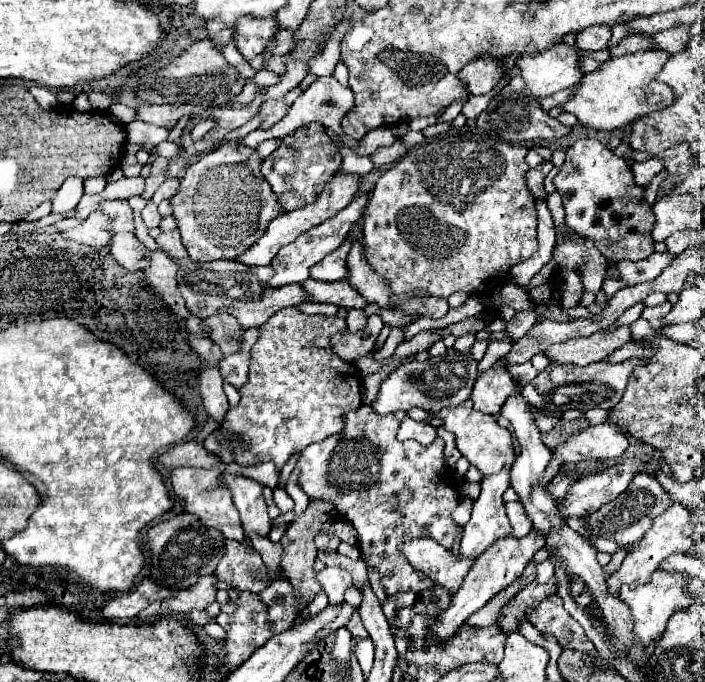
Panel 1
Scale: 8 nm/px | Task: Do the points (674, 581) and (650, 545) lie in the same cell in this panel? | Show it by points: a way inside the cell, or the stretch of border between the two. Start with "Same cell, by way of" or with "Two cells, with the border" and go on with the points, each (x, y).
Two cells, with the border (621, 597), (621, 588), (624, 585), (635, 589), (643, 584), (648, 584), (651, 574), (659, 569)

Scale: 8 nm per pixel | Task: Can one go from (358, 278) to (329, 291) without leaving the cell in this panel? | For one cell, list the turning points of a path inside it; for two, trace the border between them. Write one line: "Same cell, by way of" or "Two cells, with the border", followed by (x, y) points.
Two cells, with the border (346, 279), (349, 281), (349, 284), (353, 286), (353, 288), (356, 288), (363, 295), (363, 298), (365, 298), (365, 300), (368, 303)

